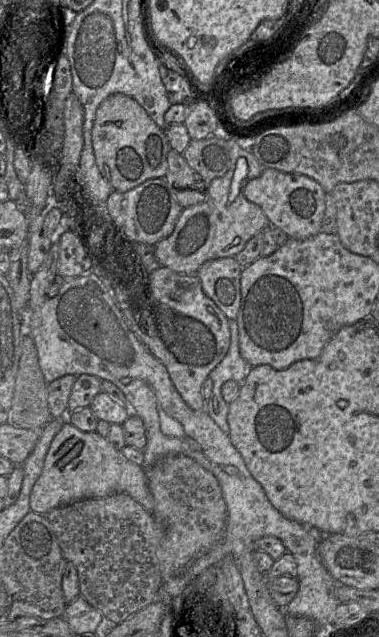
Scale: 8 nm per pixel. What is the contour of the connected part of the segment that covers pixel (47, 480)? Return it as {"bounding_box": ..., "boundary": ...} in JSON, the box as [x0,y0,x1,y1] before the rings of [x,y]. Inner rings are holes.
{"bounding_box":[30,421,154,515],"boundary":[[[66,421],[53,438],[42,473],[30,494],[30,510],[46,515],[51,509],[82,499],[103,498],[115,493],[131,496],[152,514],[154,499],[148,486],[147,470],[127,460],[96,431],[84,432]]]}

